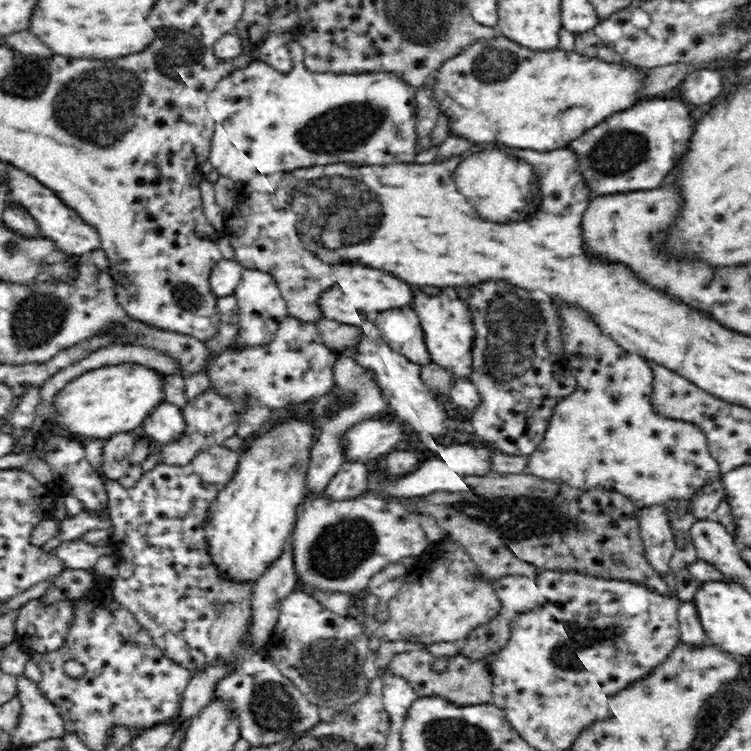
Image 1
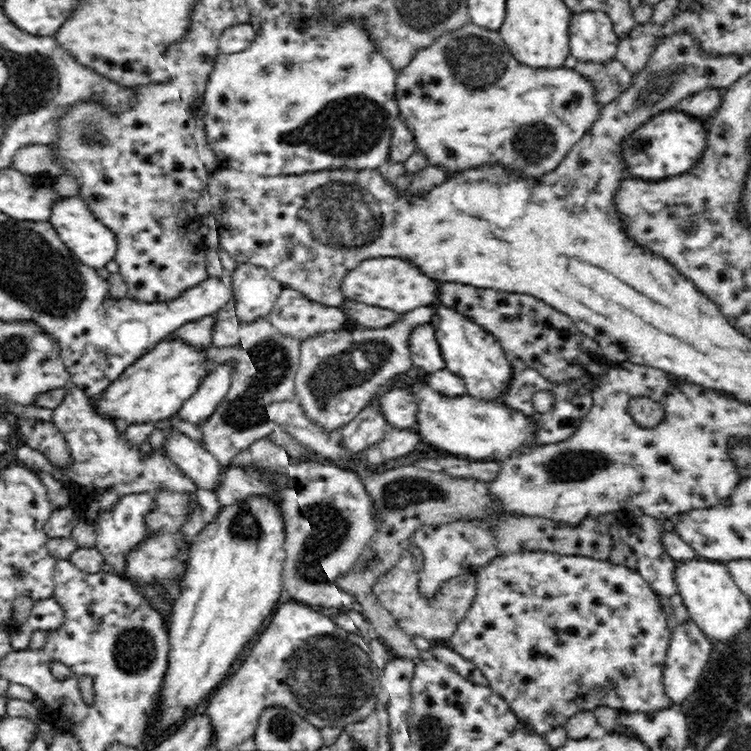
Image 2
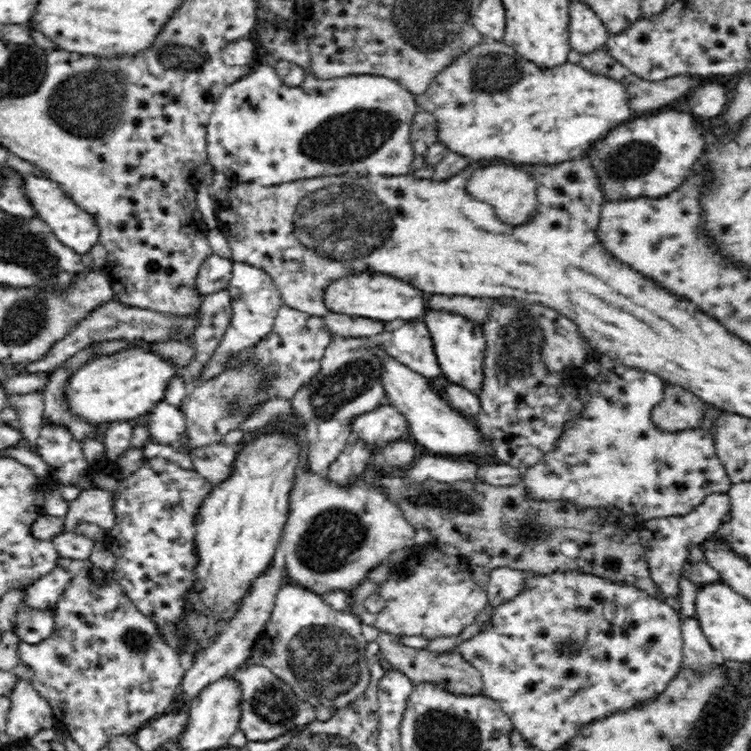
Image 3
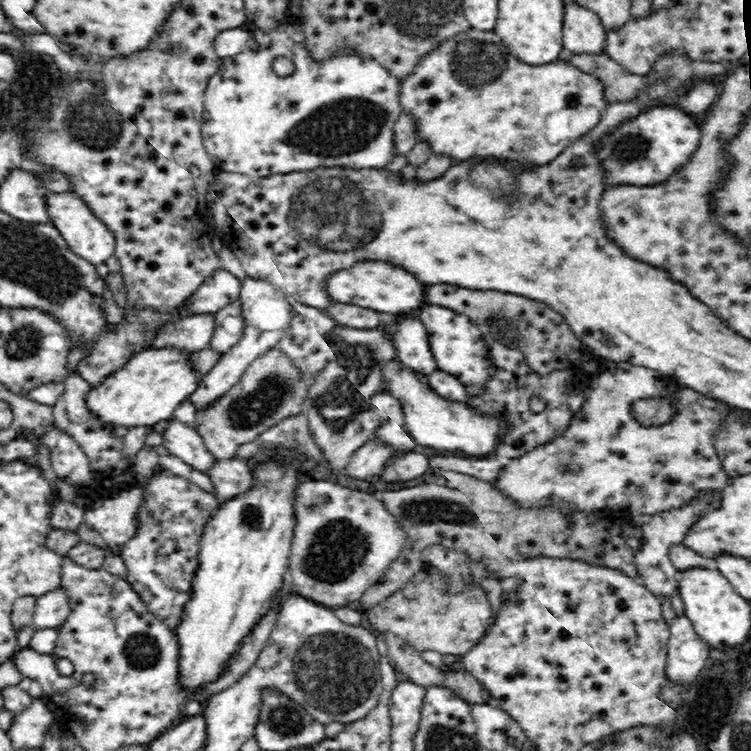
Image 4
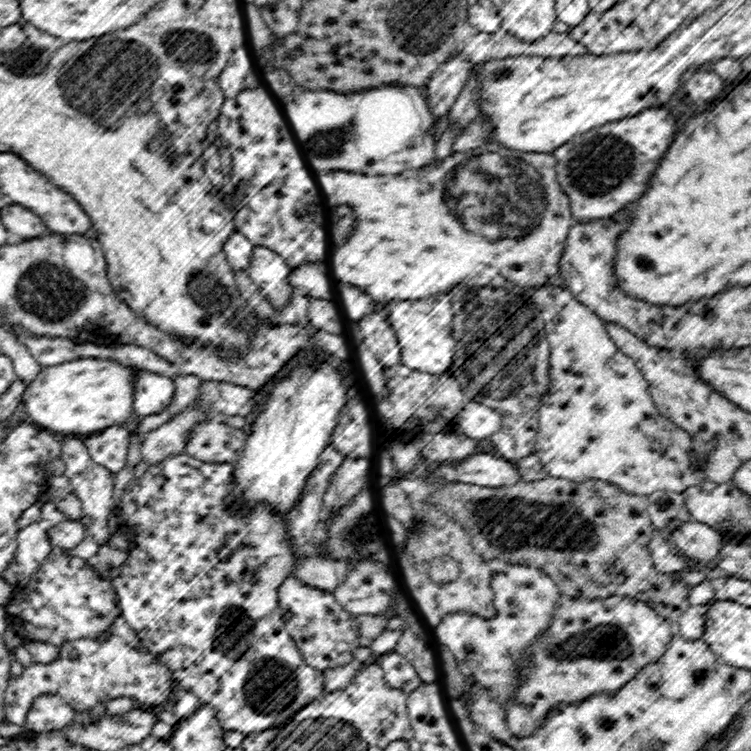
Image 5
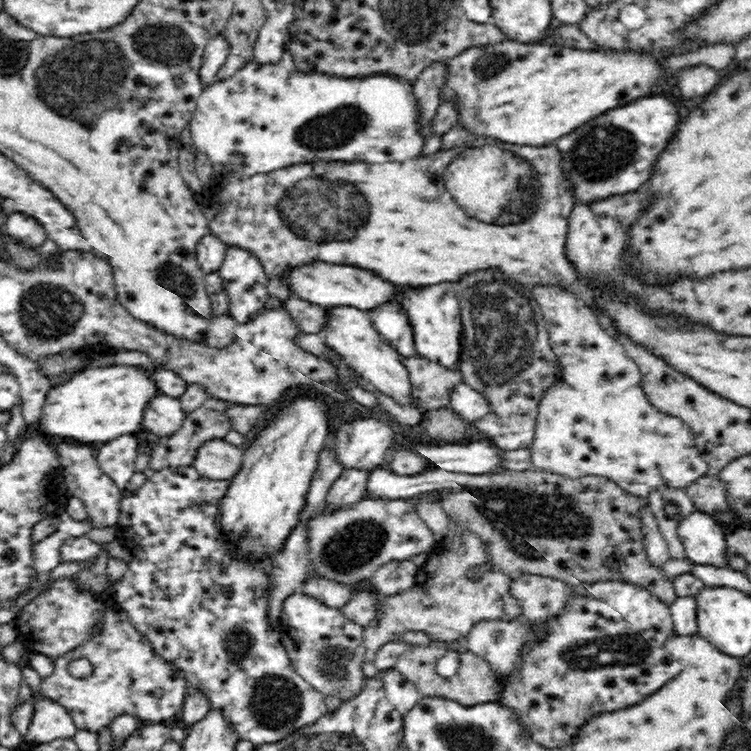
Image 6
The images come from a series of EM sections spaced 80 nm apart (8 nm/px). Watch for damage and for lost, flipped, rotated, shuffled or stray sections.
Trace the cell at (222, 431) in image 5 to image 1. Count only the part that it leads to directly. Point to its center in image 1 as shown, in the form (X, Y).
(216, 466)

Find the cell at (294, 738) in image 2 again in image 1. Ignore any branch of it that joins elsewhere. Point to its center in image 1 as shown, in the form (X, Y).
(166, 578)

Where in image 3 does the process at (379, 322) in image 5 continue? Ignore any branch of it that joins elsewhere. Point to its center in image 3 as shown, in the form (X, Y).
(408, 342)

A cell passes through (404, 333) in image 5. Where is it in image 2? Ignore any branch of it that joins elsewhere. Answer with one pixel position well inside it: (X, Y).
(469, 351)

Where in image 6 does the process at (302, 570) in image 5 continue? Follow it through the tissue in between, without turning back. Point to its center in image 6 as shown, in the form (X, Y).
(336, 595)

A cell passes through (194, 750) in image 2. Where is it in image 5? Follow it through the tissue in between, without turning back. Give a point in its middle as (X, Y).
(112, 734)

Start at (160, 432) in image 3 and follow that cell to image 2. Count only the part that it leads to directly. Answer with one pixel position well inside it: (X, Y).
(187, 453)

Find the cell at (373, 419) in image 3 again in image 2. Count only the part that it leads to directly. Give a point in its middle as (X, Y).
(399, 406)

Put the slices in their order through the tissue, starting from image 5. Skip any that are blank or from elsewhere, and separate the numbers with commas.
5, 6, 1, 3, 4, 2

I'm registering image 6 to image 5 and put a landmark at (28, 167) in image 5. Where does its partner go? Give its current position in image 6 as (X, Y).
(5, 161)

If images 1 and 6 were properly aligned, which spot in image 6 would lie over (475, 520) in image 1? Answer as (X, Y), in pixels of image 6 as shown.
(482, 520)

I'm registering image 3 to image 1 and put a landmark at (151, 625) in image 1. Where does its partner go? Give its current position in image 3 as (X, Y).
(145, 616)

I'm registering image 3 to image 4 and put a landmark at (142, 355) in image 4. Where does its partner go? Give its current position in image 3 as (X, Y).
(133, 345)

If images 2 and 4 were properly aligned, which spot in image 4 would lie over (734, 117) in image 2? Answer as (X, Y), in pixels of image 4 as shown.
(729, 119)

